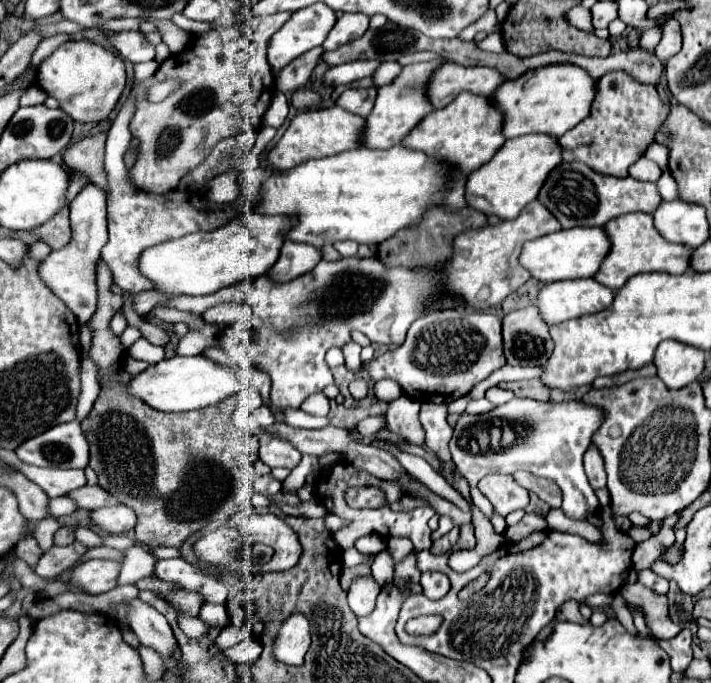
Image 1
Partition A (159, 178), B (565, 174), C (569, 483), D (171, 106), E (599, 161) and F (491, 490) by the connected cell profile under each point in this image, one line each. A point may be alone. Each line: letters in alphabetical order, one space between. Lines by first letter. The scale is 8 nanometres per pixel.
A D
B
C
E
F

